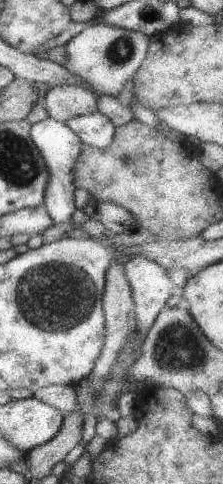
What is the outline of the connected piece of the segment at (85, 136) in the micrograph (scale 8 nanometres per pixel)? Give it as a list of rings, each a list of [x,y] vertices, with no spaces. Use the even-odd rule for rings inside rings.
[[[98,111],[65,120],[65,125],[77,135],[82,144],[90,148],[105,147],[112,140],[115,127]]]

